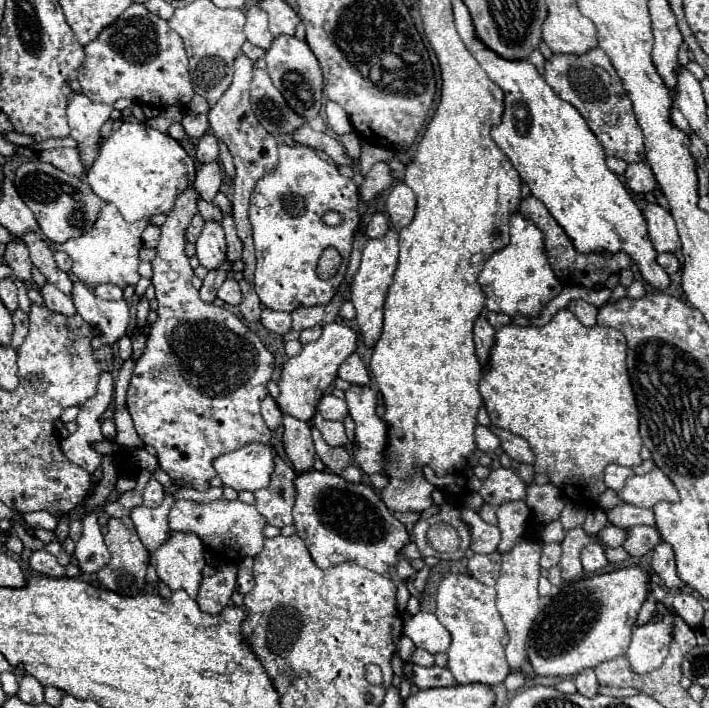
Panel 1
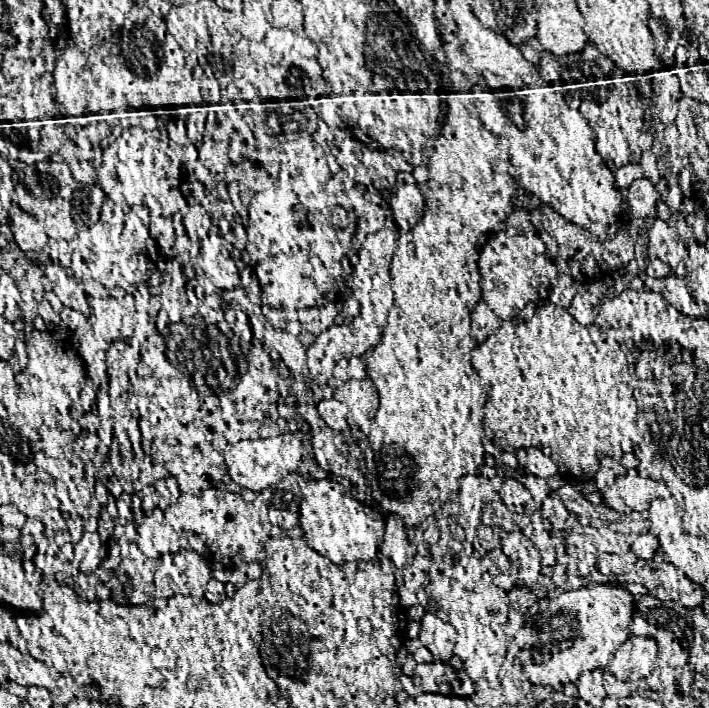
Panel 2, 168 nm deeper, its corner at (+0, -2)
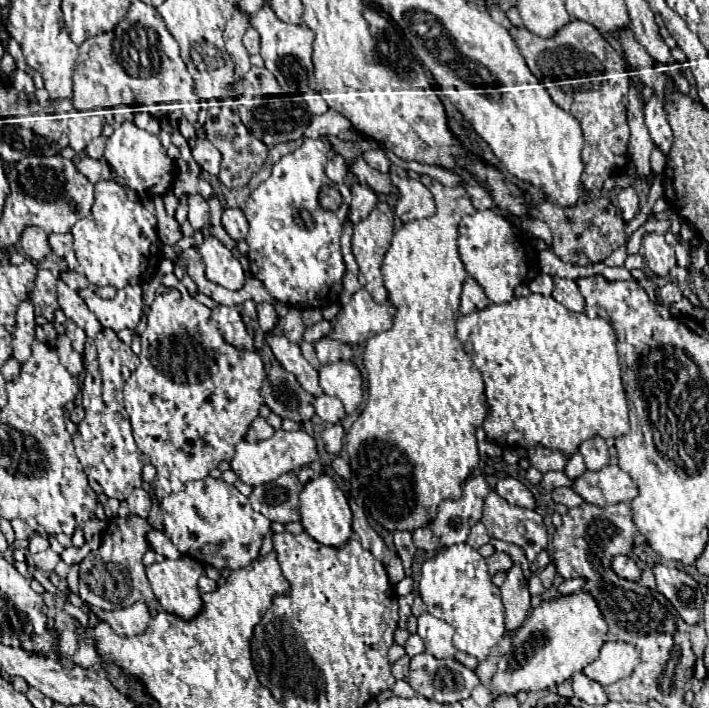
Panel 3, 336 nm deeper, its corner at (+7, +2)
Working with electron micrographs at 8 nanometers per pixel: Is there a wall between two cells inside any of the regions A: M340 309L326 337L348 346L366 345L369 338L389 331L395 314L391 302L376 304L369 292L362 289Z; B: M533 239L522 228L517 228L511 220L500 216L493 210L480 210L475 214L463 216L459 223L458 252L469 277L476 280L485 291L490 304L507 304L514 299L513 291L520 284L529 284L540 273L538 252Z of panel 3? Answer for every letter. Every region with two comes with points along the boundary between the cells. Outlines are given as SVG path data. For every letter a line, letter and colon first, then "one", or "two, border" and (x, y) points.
A: one
B: one

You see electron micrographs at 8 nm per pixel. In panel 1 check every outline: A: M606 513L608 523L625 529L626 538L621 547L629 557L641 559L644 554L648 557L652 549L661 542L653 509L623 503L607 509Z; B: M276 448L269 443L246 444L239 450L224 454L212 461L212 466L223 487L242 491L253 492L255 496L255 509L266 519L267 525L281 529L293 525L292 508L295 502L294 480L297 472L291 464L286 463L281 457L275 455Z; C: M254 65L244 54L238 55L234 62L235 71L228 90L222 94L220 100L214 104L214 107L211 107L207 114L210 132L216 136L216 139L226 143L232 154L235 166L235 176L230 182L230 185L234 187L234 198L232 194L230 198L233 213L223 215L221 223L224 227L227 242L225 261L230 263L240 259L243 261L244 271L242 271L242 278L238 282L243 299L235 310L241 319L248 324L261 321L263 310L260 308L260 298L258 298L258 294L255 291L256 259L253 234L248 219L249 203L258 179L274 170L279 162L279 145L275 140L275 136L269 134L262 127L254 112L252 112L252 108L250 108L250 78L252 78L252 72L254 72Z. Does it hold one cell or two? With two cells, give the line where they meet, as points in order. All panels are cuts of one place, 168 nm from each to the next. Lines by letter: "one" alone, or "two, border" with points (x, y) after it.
A: two, border (655, 527), (636, 524), (625, 529)
B: two, border (275, 455), (269, 482), (265, 487), (256, 489), (253, 492)
C: two, border (233, 213), (232, 217), (237, 238), (242, 245), (241, 258)

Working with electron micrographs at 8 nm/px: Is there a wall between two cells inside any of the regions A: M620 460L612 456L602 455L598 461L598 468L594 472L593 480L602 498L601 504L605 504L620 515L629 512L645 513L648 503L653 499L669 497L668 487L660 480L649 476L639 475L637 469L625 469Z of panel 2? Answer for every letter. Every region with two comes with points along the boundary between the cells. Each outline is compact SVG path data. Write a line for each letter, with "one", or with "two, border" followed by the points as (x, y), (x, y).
A: two, border (627, 470), (618, 475), (606, 487), (599, 490)

